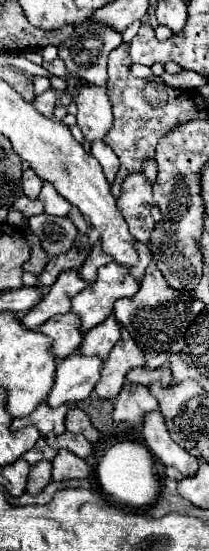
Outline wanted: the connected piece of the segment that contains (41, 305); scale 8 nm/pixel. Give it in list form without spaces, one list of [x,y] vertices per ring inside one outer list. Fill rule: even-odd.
[[[65,271],[49,289],[49,293],[43,295],[43,299],[21,319],[21,323],[35,331],[39,329],[47,319],[51,319],[53,315],[59,313],[67,313],[71,311],[71,299],[83,291],[85,287],[89,287],[91,283],[79,277],[79,271]]]

